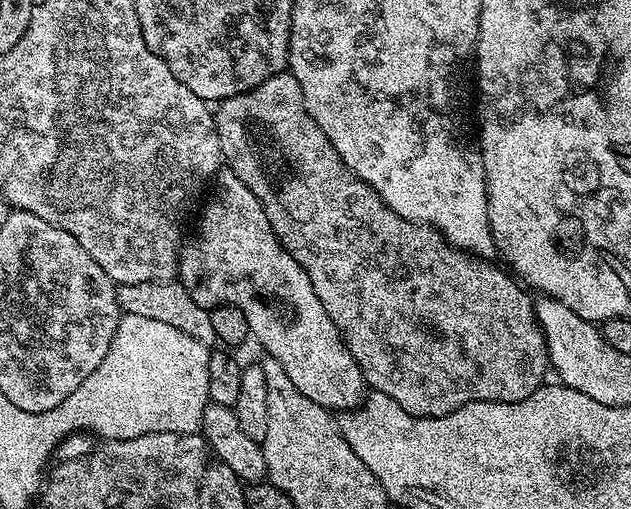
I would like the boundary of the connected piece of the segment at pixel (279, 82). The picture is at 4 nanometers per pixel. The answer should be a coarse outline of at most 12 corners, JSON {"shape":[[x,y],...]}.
{"shape":[[292,72],[218,101],[374,391],[411,416],[549,376],[524,285],[354,176]]}

